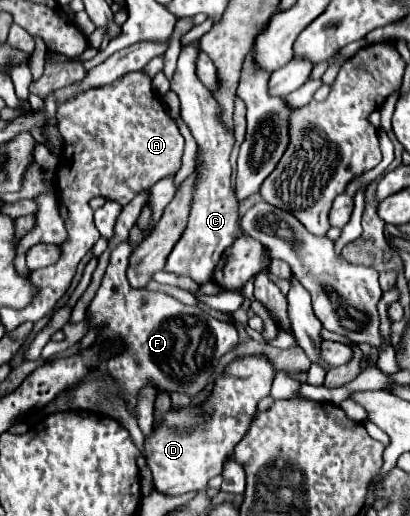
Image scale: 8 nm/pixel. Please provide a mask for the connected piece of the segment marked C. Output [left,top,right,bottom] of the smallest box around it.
[164,41,240,285]

